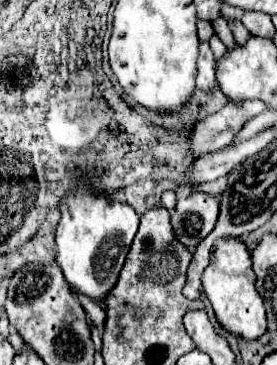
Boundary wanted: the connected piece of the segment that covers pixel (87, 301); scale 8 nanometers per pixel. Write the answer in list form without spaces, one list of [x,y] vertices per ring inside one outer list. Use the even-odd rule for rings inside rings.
[[[79,293],[79,301],[81,301],[83,309],[87,311],[89,321],[91,321],[93,325],[97,325],[97,327],[103,327],[103,323],[105,323],[105,313],[103,313],[101,305],[99,305],[97,301],[91,301],[91,297],[83,297],[83,293]]]

